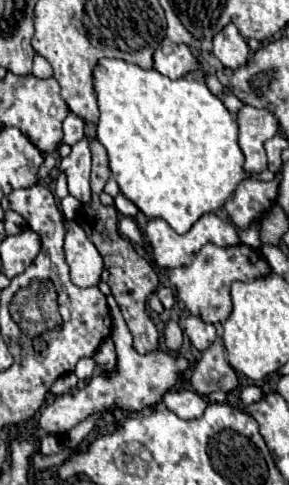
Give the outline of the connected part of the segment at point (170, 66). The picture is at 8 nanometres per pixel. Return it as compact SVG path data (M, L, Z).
M164 40L154 52L154 68L172 80L186 76L194 70L194 66L196 58L186 44L172 44Z

